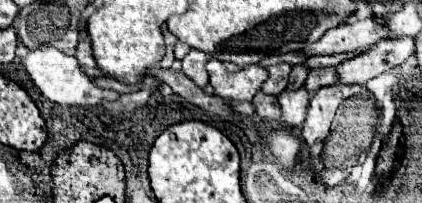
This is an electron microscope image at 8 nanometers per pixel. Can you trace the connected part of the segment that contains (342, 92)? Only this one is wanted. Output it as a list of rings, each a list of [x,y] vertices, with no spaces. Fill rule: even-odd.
[[[332,84],[332,86],[324,86],[316,94],[312,94],[310,104],[308,104],[308,114],[302,124],[302,138],[308,144],[312,160],[316,164],[320,164],[318,156],[322,150],[322,142],[330,132],[330,124],[332,124],[332,118],[334,118],[338,106],[346,98],[352,98],[358,94],[366,94],[366,88],[358,86],[358,84],[350,84],[350,86]]]

